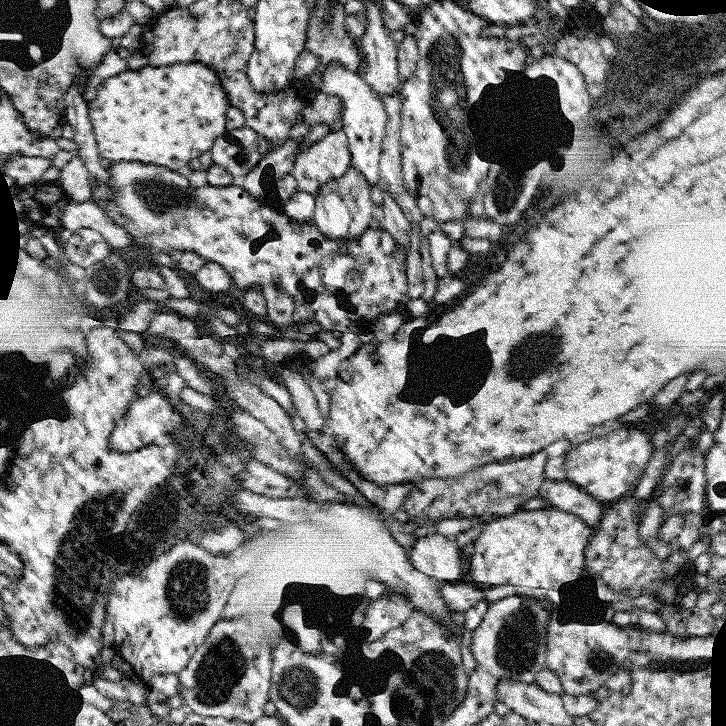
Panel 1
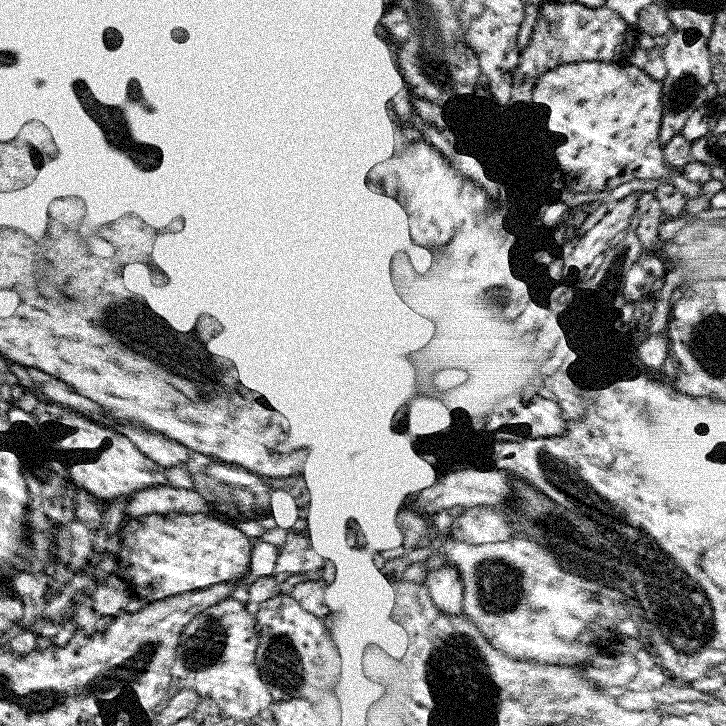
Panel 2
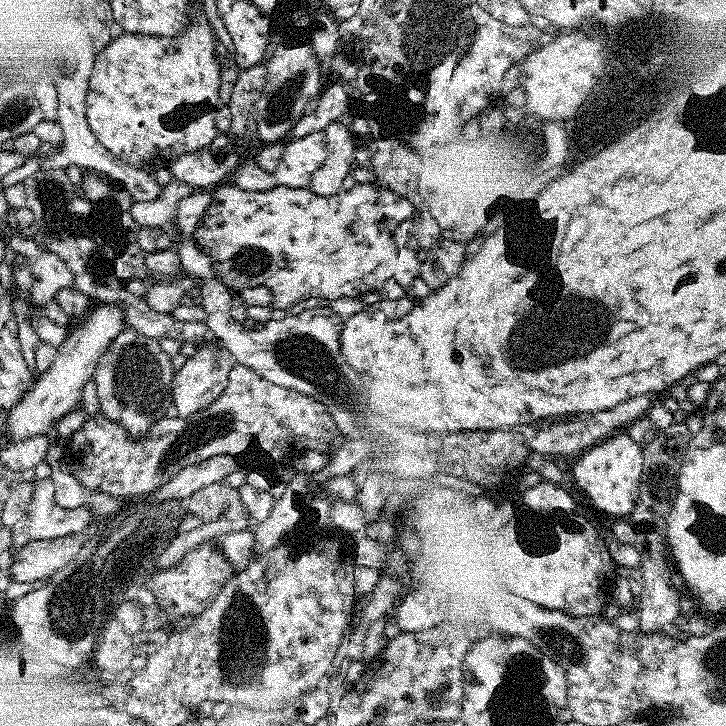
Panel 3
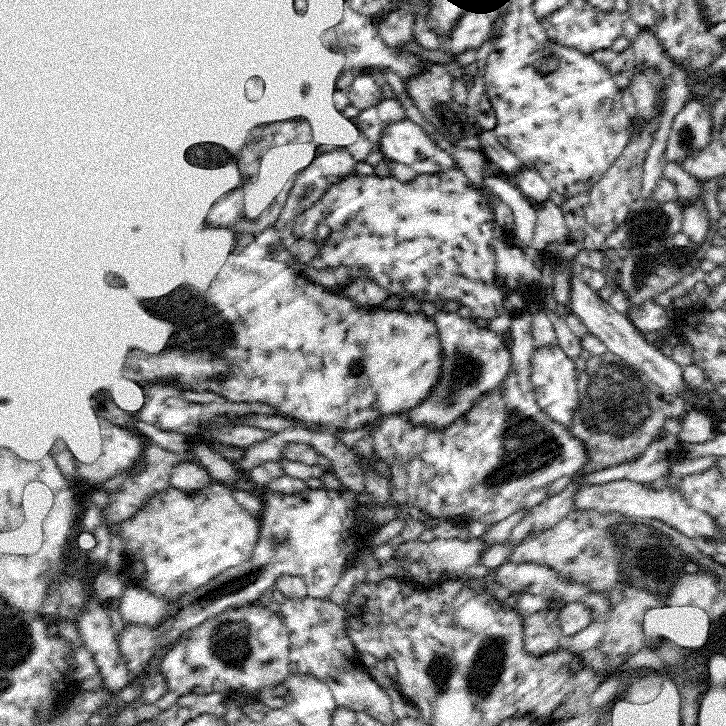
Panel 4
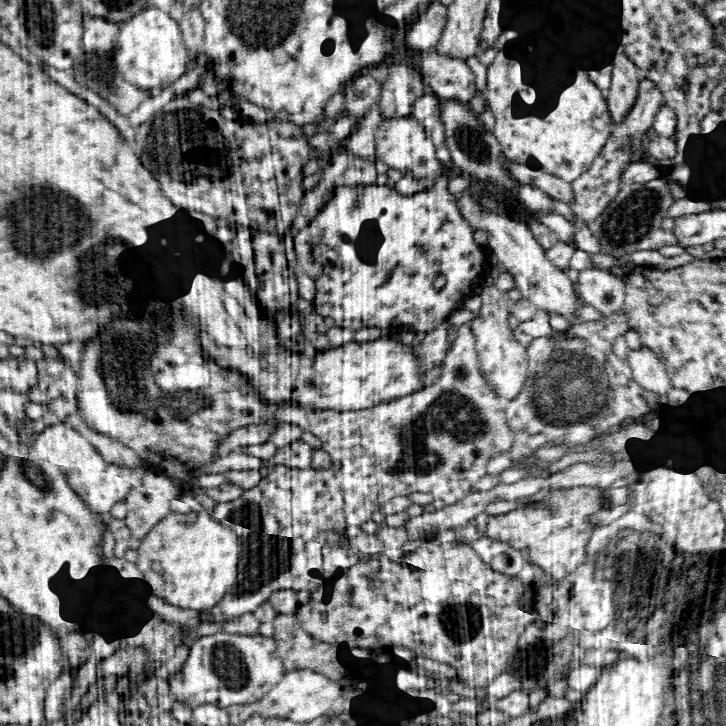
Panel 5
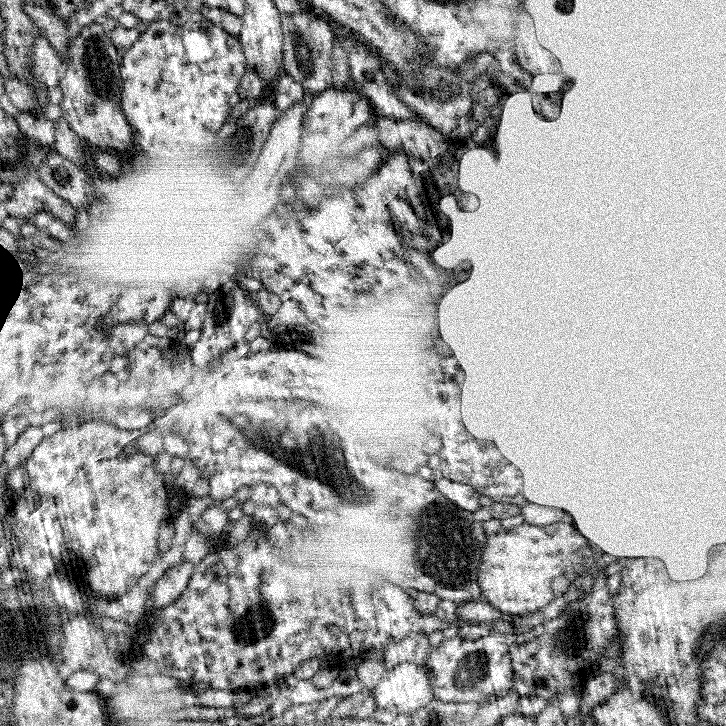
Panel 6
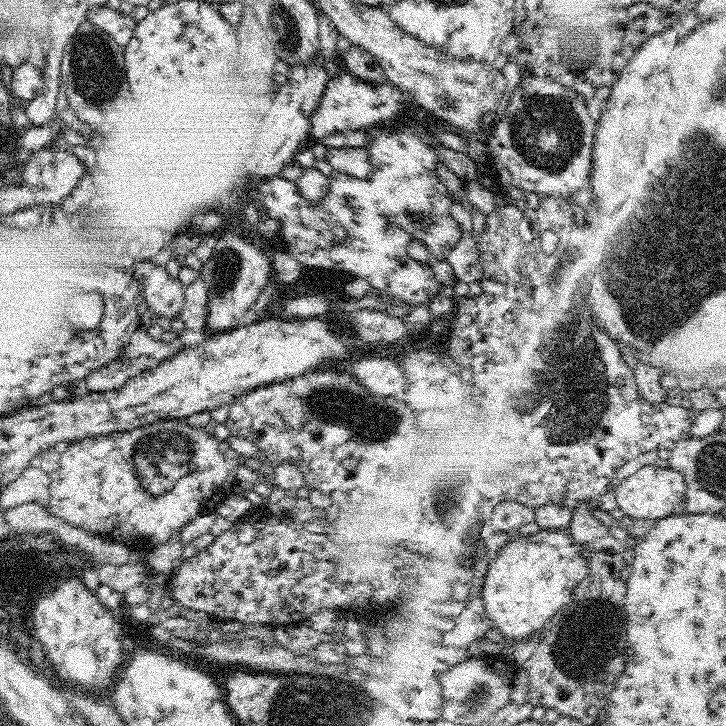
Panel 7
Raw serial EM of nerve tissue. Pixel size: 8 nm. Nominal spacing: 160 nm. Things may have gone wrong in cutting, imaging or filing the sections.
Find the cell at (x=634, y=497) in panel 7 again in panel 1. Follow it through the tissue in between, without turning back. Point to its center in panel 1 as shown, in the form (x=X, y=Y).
(x=609, y=468)

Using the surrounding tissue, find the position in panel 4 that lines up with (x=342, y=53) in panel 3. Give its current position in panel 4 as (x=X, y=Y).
(x=364, y=49)

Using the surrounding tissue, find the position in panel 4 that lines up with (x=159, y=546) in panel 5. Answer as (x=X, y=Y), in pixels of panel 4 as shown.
(x=156, y=524)

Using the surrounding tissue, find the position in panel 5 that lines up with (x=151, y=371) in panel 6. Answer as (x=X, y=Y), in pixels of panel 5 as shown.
(x=582, y=368)

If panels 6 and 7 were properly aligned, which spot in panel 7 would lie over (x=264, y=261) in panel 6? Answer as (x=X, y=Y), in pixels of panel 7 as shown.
(x=266, y=227)

